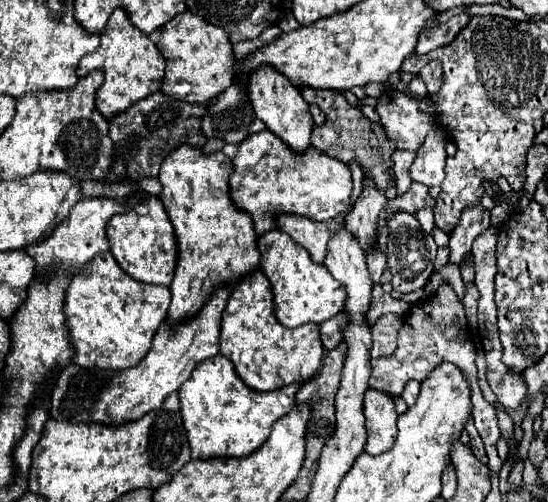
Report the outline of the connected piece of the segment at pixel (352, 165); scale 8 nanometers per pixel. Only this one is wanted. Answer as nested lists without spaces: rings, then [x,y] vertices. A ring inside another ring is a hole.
[[[354,160],[350,161],[348,166],[351,169],[353,179],[353,191],[351,193],[353,201],[351,201],[351,203],[355,203],[355,197],[359,196],[359,193],[361,192],[362,189],[363,171],[357,161]]]

